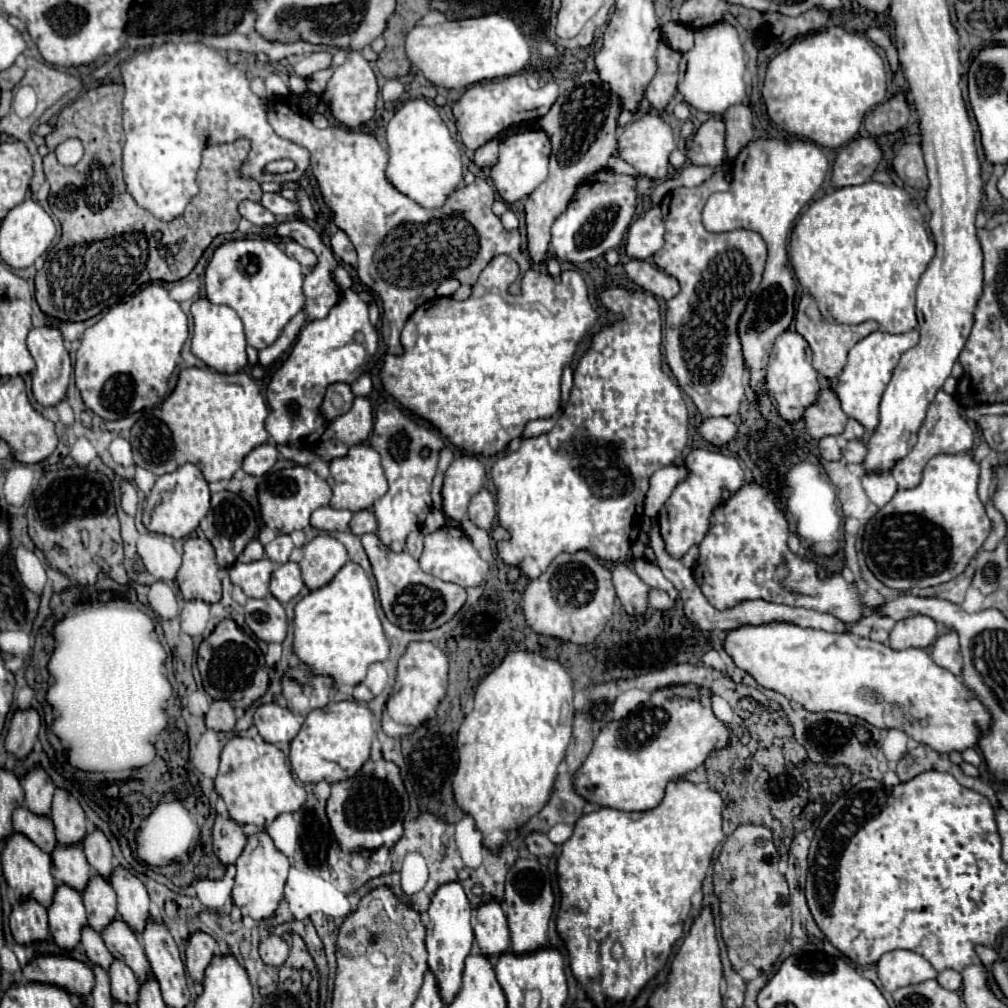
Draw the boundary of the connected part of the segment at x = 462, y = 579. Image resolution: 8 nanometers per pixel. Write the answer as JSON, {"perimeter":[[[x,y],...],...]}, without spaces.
{"perimeter":[[[444,526],[438,532],[428,534],[424,538],[424,552],[420,556],[420,568],[444,582],[454,582],[468,588],[468,586],[478,586],[484,580],[484,576],[490,570],[490,564],[478,556],[476,548],[472,546],[468,536],[460,528]]]}

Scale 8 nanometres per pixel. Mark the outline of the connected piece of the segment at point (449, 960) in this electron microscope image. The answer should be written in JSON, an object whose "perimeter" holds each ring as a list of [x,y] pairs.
{"perimeter":[[[448,882],[442,884],[428,908],[428,926],[426,926],[426,950],[428,950],[428,968],[436,976],[436,982],[440,984],[440,998],[444,1004],[450,1004],[460,986],[462,986],[462,970],[464,960],[472,952],[474,946],[474,932],[470,926],[472,918],[472,906],[464,894],[464,888],[460,882]]]}

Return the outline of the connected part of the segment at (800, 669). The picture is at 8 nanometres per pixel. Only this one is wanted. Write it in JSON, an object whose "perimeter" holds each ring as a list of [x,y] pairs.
{"perimeter":[[[772,622],[772,624],[758,624],[758,626],[752,626],[752,624],[744,624],[740,628],[734,628],[734,630],[728,630],[726,632],[726,640],[724,640],[724,650],[730,654],[730,658],[734,660],[734,664],[738,668],[742,668],[744,672],[748,672],[760,686],[768,688],[768,690],[774,690],[774,692],[780,692],[784,694],[788,700],[800,704],[802,708],[806,708],[808,712],[828,712],[828,710],[834,710],[834,712],[844,712],[844,714],[850,714],[850,716],[856,716],[876,728],[898,728],[898,730],[904,730],[910,738],[914,738],[916,742],[920,744],[926,744],[938,752],[952,752],[952,750],[966,750],[966,748],[972,748],[976,746],[978,742],[978,734],[982,730],[986,730],[992,722],[992,716],[990,712],[980,704],[980,700],[962,684],[962,678],[954,676],[952,672],[940,668],[934,664],[934,660],[924,652],[924,650],[918,650],[918,648],[908,648],[908,650],[892,650],[890,646],[884,646],[880,642],[874,642],[870,638],[862,638],[862,636],[854,636],[854,634],[830,634],[830,632],[824,632],[824,630],[814,630],[814,628],[800,628],[796,624],[790,624],[790,622]]]}

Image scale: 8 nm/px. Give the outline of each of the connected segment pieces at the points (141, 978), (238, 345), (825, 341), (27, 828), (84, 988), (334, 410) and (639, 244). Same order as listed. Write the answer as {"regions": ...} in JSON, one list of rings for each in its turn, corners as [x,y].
{"regions":[[[[114,920],[102,932],[102,940],[114,958],[124,960],[124,964],[128,964],[132,968],[132,972],[136,972],[136,978],[140,984],[144,984],[150,978],[150,964],[146,960],[144,948],[142,948],[138,936],[130,930],[130,926],[126,922]]],[[[198,298],[190,306],[190,314],[194,320],[192,334],[192,354],[206,362],[206,366],[216,368],[222,374],[236,374],[246,366],[246,340],[244,326],[238,314],[230,306],[212,304],[208,298]]],[[[804,294],[802,300],[800,300],[800,304],[798,304],[798,312],[796,312],[796,332],[800,332],[806,338],[806,342],[810,344],[810,348],[812,348],[812,364],[826,378],[836,378],[842,372],[842,368],[846,366],[846,354],[850,350],[848,346],[852,346],[858,340],[858,336],[864,338],[864,336],[868,336],[868,334],[872,334],[876,330],[878,330],[878,324],[876,322],[864,322],[864,324],[860,324],[856,328],[858,334],[852,330],[852,326],[830,324],[830,322],[826,324],[826,320],[820,316],[820,310],[816,308],[814,300],[808,294]]],[[[18,808],[14,812],[14,832],[30,838],[46,854],[52,854],[52,848],[56,848],[54,826],[48,816],[36,816],[26,808]]],[[[38,956],[22,970],[24,982],[56,984],[78,1000],[88,1000],[92,994],[92,970],[70,956]]],[[[332,384],[326,390],[324,402],[320,406],[320,414],[324,416],[324,422],[336,420],[336,416],[342,416],[352,406],[354,394],[348,384]]],[[[650,208],[644,216],[640,216],[628,230],[626,254],[630,258],[646,260],[654,256],[664,246],[664,220],[660,208]]]]}

